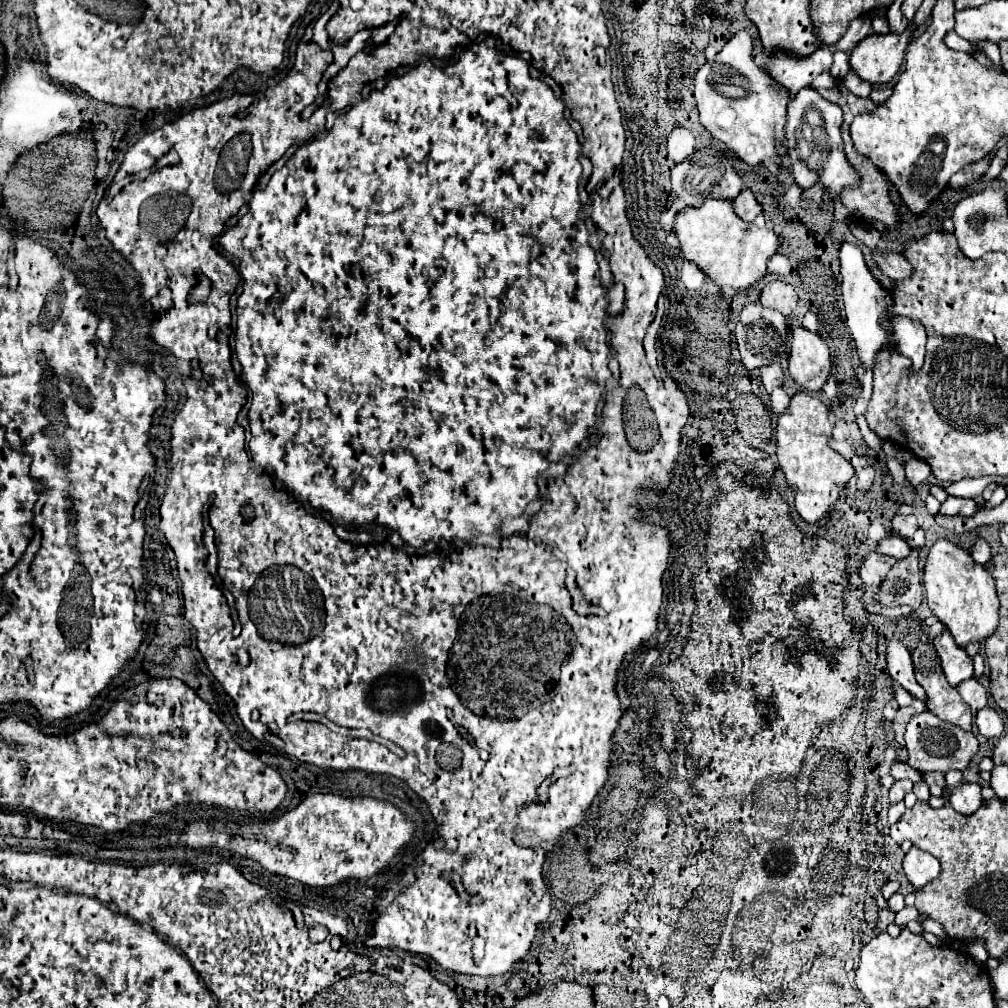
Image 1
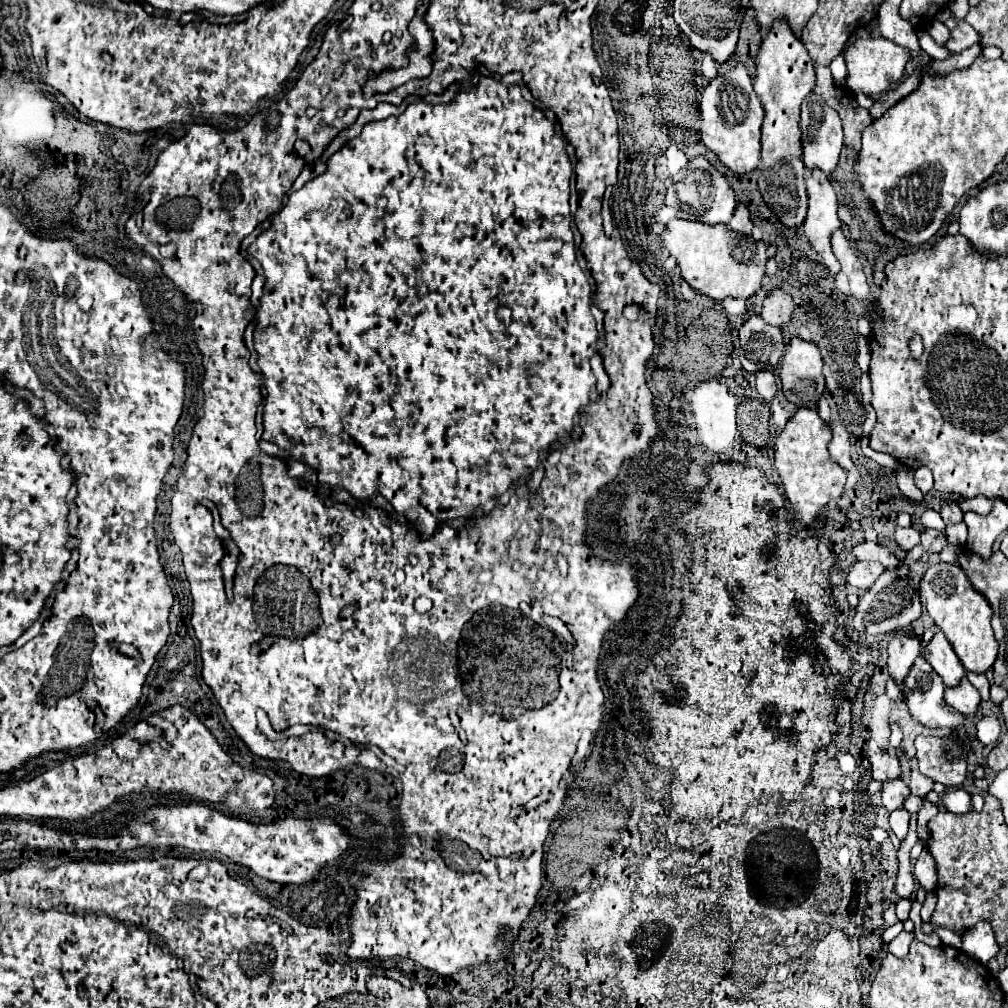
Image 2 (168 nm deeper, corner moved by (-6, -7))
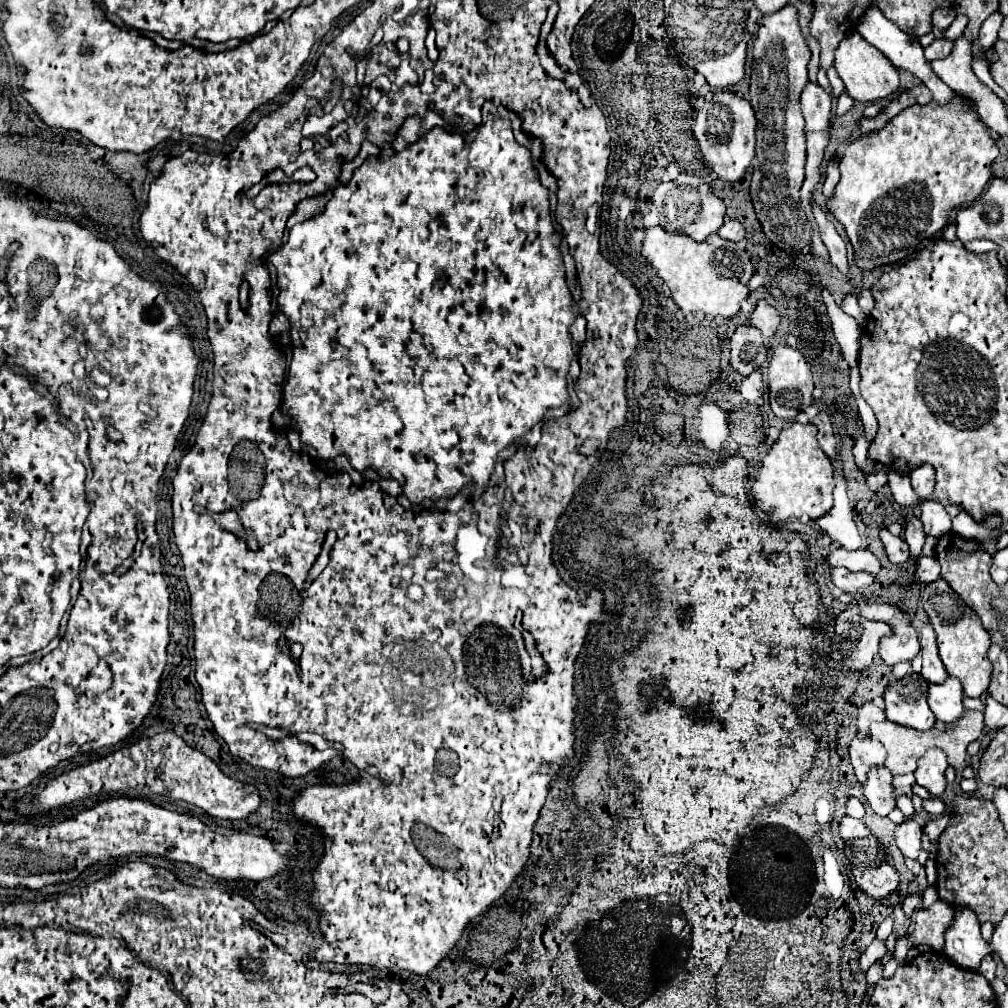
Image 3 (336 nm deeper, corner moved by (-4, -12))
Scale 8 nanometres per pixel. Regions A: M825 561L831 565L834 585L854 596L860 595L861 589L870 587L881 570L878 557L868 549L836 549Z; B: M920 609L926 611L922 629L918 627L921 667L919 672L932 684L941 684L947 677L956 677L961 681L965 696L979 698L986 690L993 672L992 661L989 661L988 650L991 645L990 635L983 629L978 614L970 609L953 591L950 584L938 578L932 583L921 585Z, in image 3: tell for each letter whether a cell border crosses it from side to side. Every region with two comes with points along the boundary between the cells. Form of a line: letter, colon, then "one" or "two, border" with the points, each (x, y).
A: two, border (832, 568), (834, 566), (843, 566), (852, 571), (862, 570), (875, 575)
B: two, border (924, 620), (934, 631), (939, 659), (949, 675)

